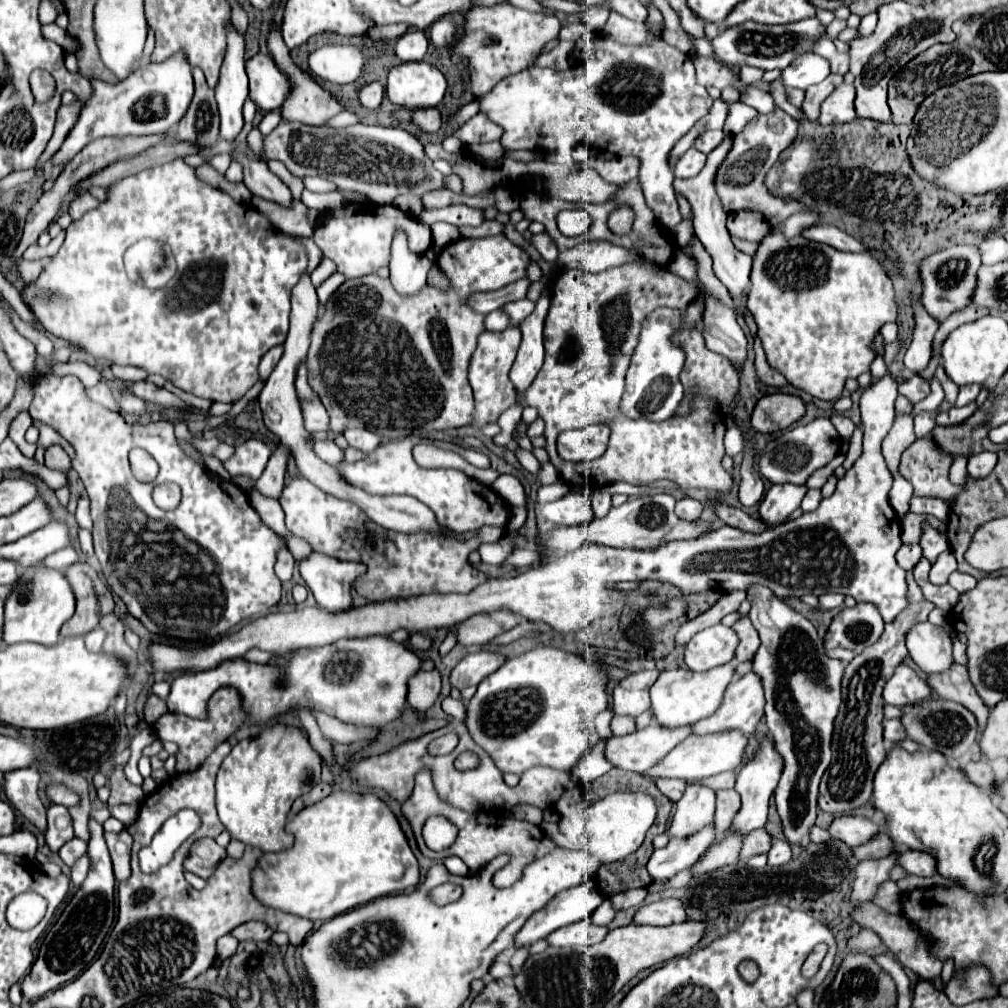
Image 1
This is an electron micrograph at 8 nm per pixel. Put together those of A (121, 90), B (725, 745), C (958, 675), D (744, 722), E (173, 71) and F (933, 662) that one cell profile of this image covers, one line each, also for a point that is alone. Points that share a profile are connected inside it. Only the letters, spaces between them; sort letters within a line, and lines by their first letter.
A E
B
C
D
F

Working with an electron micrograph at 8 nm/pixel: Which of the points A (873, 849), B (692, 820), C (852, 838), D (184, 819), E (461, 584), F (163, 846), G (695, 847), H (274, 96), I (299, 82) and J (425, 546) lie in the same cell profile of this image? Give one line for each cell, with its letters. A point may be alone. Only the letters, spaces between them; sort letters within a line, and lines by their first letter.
A
B
C
D F
E J
G
H
I

